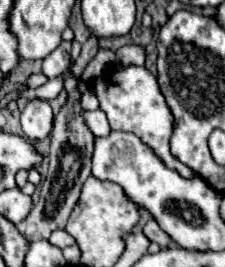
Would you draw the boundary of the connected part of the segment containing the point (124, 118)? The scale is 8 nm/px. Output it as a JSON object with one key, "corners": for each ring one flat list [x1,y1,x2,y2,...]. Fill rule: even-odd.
{"corners":[[130,66,126,70,118,70,118,72,112,70,108,74,102,74,94,80,94,94,100,102,100,110,106,112,112,130,124,130,124,132,136,134,144,144,150,144,150,148,154,148,154,152,158,152,162,162,168,168,176,170,182,178,198,176,170,154,168,144,170,144,170,138,174,132,174,116,160,92,156,76,150,70,140,68,140,66]]}

